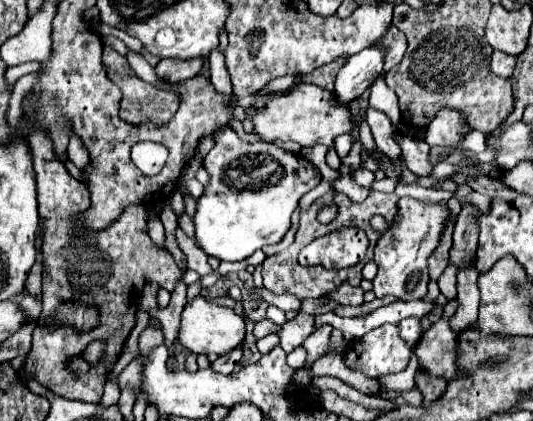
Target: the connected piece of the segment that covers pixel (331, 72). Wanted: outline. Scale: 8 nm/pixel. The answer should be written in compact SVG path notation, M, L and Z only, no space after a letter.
M342 56L338 60L332 60L330 64L324 64L324 66L312 70L310 74L298 74L298 78L300 78L298 84L316 84L316 86L326 88L326 90L332 92L334 90L334 80L336 80L340 68L346 64L346 60L348 58Z

